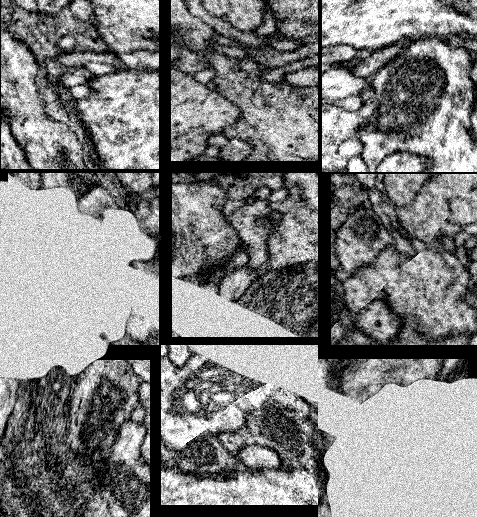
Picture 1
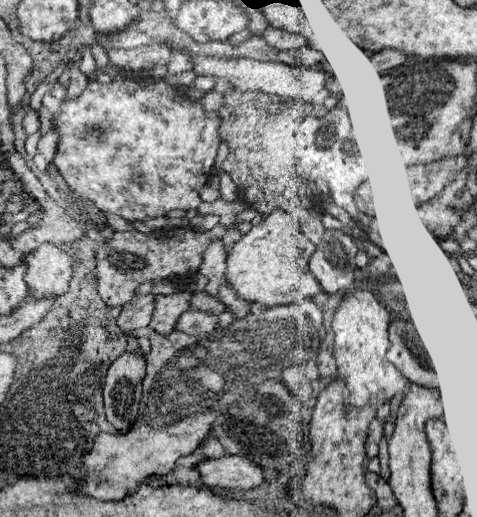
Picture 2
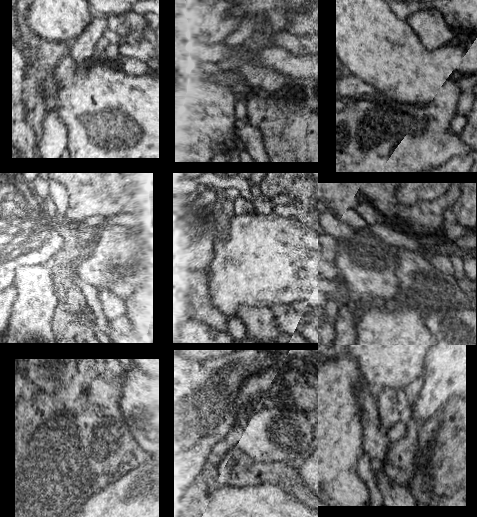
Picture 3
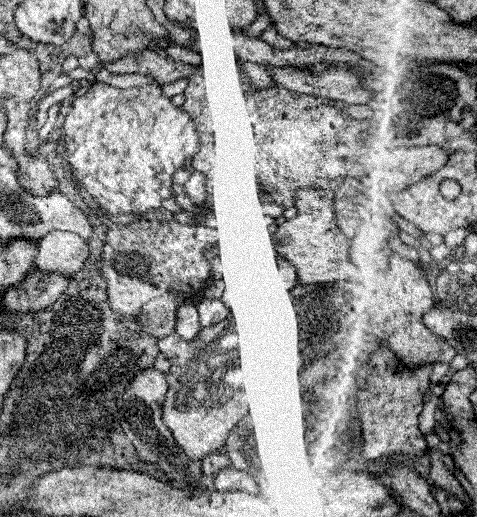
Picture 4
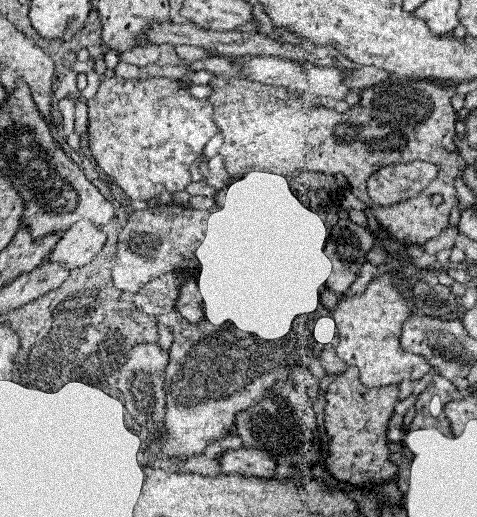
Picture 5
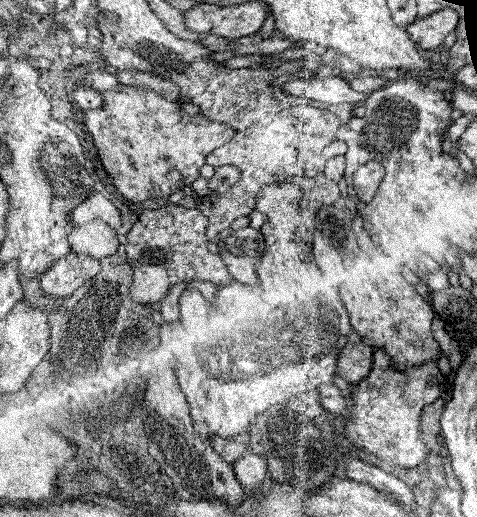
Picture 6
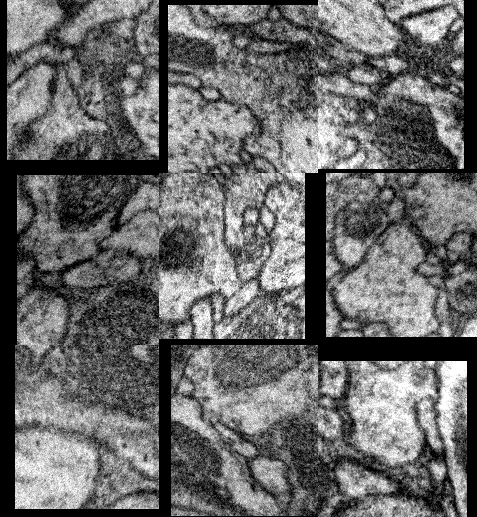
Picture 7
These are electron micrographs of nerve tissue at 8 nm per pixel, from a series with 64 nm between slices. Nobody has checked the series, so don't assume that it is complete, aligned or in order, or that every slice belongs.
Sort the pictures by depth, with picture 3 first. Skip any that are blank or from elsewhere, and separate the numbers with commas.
3, 2, 5, 4, 1, 6, 7

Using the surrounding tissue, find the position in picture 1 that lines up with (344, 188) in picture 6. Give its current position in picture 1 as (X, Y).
(378, 186)

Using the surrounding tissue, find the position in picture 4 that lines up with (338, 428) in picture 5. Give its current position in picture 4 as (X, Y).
(365, 414)

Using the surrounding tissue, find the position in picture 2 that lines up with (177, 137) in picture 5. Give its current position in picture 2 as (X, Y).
(184, 155)

